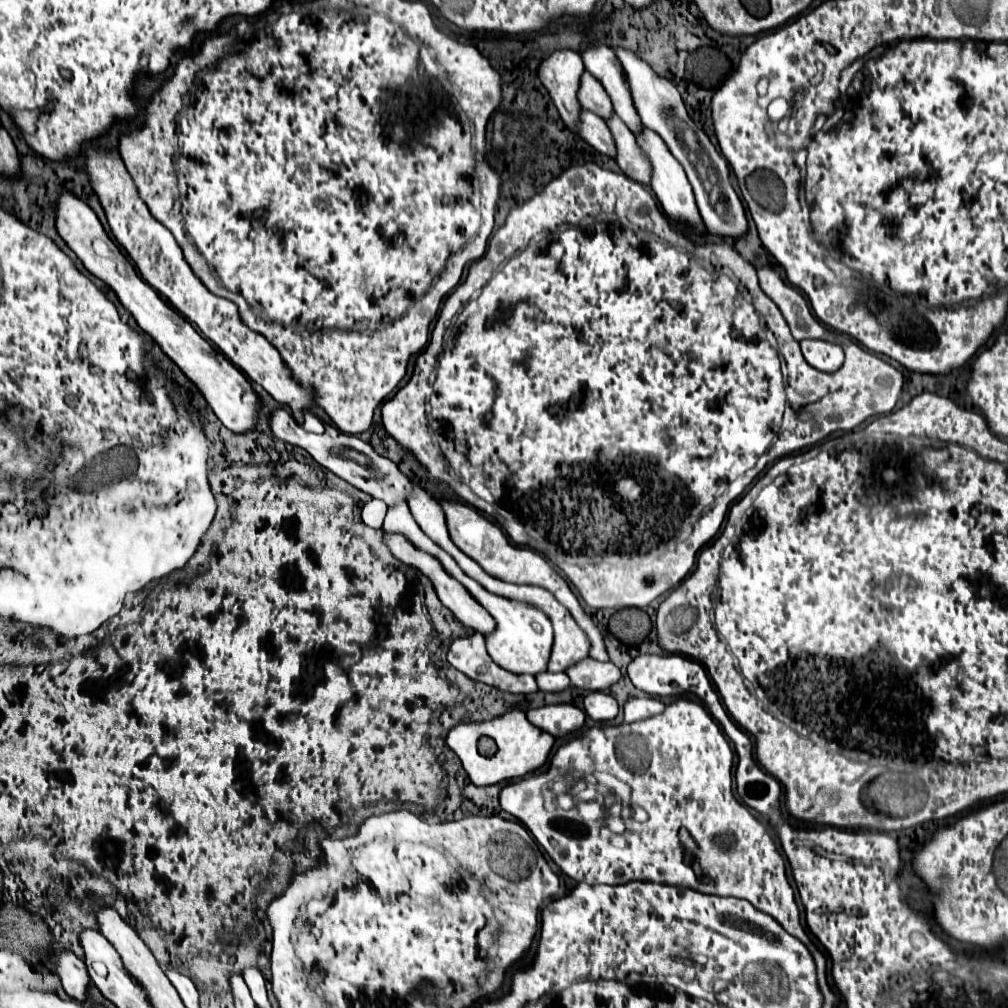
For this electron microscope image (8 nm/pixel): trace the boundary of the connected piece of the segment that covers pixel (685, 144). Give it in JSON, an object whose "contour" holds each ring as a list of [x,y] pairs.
{"contour":[[[615,48],[615,54],[617,54],[619,62],[623,64],[627,80],[631,84],[631,96],[633,96],[633,102],[635,102],[637,114],[641,116],[643,126],[647,126],[649,130],[655,130],[663,138],[663,142],[667,144],[667,148],[671,150],[675,160],[683,166],[685,174],[693,186],[695,200],[697,200],[699,212],[705,220],[709,234],[723,238],[723,240],[729,240],[729,238],[737,240],[743,234],[747,234],[749,224],[745,218],[743,204],[731,186],[727,160],[719,154],[719,150],[713,146],[709,136],[701,128],[695,126],[695,122],[687,114],[681,94],[673,86],[673,82],[657,76],[647,62],[643,62],[639,56],[635,56],[629,50]]]}

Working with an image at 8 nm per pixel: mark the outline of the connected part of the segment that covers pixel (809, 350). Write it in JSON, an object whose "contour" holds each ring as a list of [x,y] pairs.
{"contour":[[[801,340],[801,350],[805,360],[821,372],[835,372],[843,366],[843,350],[839,344],[825,340]]]}

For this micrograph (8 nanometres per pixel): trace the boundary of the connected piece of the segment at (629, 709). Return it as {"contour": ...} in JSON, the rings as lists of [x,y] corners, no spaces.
{"contour":[[[643,696],[643,698],[631,698],[627,700],[623,712],[625,712],[625,722],[639,722],[643,718],[651,718],[655,714],[661,714],[665,710],[663,702],[651,696]]]}

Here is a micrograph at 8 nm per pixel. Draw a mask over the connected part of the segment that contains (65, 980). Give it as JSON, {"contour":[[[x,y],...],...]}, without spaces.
{"contour":[[[63,950],[57,956],[51,958],[51,966],[61,978],[63,990],[75,998],[75,1000],[87,1000],[89,986],[91,986],[91,976],[87,974],[87,966],[83,960],[79,960],[71,950]]]}

